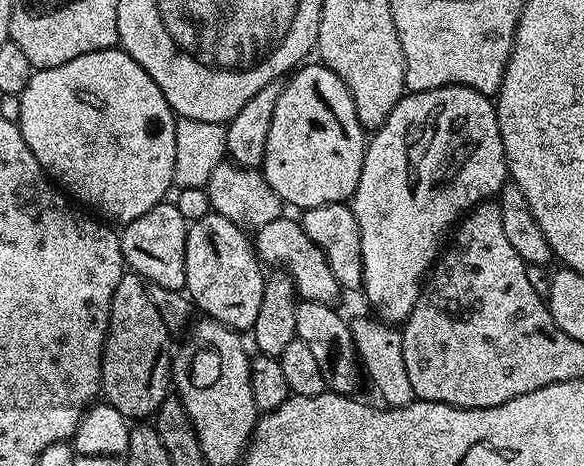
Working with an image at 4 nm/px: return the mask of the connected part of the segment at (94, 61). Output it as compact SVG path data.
M117 46L109 47L106 51L84 53L84 57L76 57L72 61L68 61L64 65L56 65L52 69L35 70L30 76L28 85L22 90L20 115L17 121L24 141L28 141L28 149L32 149L36 161L41 165L47 176L71 200L77 201L83 208L93 212L95 216L106 221L113 221L118 225L131 223L136 217L140 217L140 213L148 213L148 209L152 209L158 203L163 202L169 196L166 194L172 191L174 187L174 166L176 165L177 124L178 119L174 114L174 110L168 105L164 93L160 93L160 85L156 85L156 81L152 81L152 77L148 77L145 69L129 53Z

